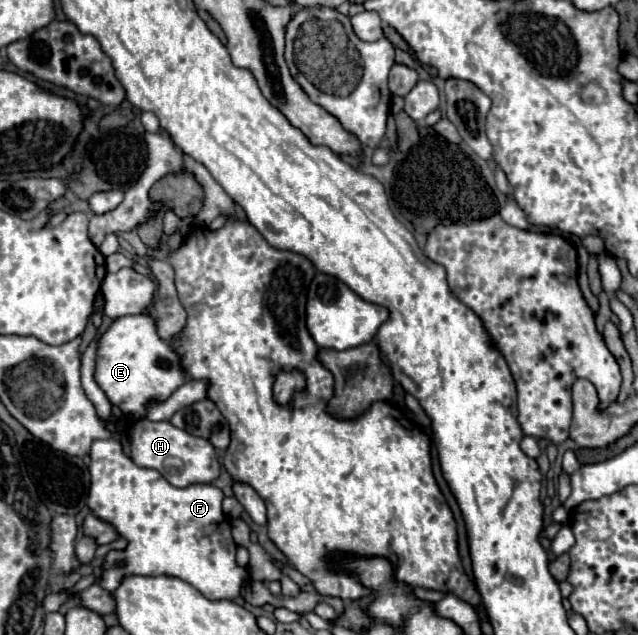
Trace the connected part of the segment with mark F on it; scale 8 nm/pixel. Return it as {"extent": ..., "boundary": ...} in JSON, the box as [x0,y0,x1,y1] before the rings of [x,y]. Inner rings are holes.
{"extent":[81,339,247,599],"boundary":[[[97,339],[89,343],[87,351],[83,353],[83,361],[81,361],[81,383],[83,383],[83,391],[87,395],[87,399],[95,405],[99,419],[105,423],[105,427],[109,429],[111,437],[105,441],[95,441],[91,445],[91,465],[89,465],[89,473],[91,473],[91,493],[89,493],[89,507],[97,517],[103,517],[105,521],[111,521],[111,525],[115,525],[119,529],[119,535],[125,537],[129,541],[125,551],[111,551],[105,559],[105,571],[103,571],[103,579],[101,579],[101,587],[107,591],[117,589],[119,581],[125,575],[173,575],[179,577],[183,581],[187,581],[189,585],[193,585],[197,591],[201,591],[205,597],[211,599],[235,599],[241,593],[241,585],[247,577],[247,569],[239,567],[235,563],[235,541],[231,537],[231,527],[229,521],[225,519],[223,511],[221,511],[221,501],[223,501],[223,493],[221,489],[213,487],[213,485],[189,485],[189,487],[173,487],[171,483],[167,483],[163,479],[163,475],[155,469],[143,469],[139,465],[135,465],[125,453],[123,453],[123,445],[121,445],[121,435],[115,427],[115,423],[111,421],[111,403],[105,397],[105,393],[101,391],[101,387],[95,383],[93,379],[93,371],[95,371],[95,345]],[[115,561],[125,561],[125,567],[115,567]]]}

